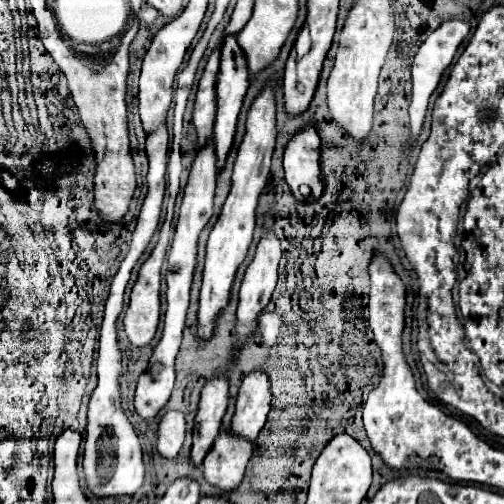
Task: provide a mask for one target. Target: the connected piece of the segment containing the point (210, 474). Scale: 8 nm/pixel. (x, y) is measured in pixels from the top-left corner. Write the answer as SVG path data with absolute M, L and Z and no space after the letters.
M222 428L218 440L214 440L214 448L202 460L204 478L220 490L234 490L244 476L250 456L252 442L238 440L238 436L230 436L230 430Z

